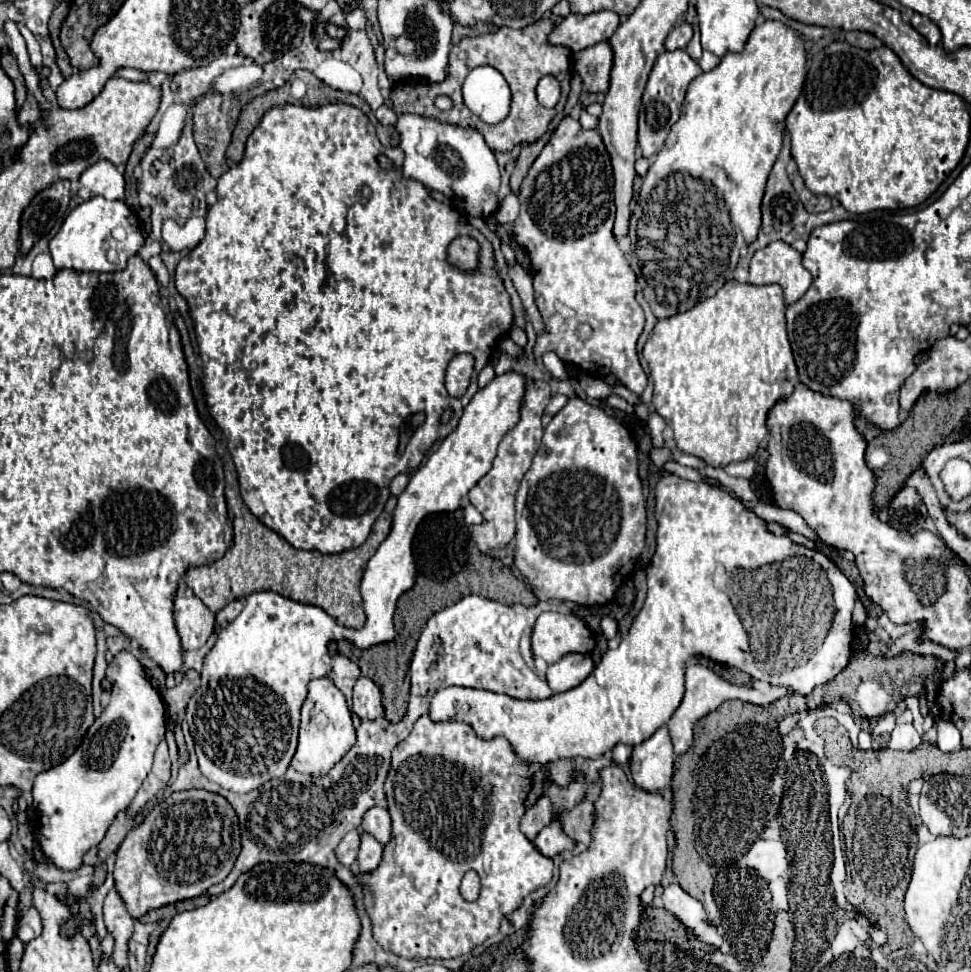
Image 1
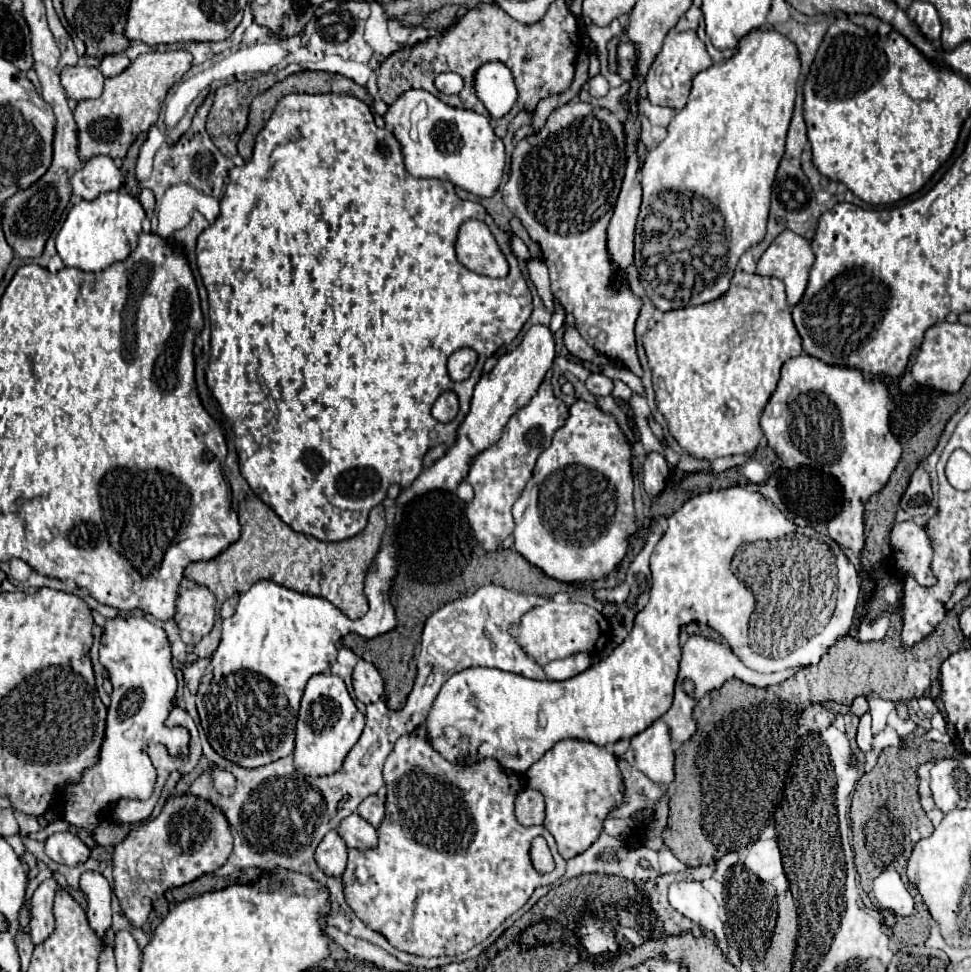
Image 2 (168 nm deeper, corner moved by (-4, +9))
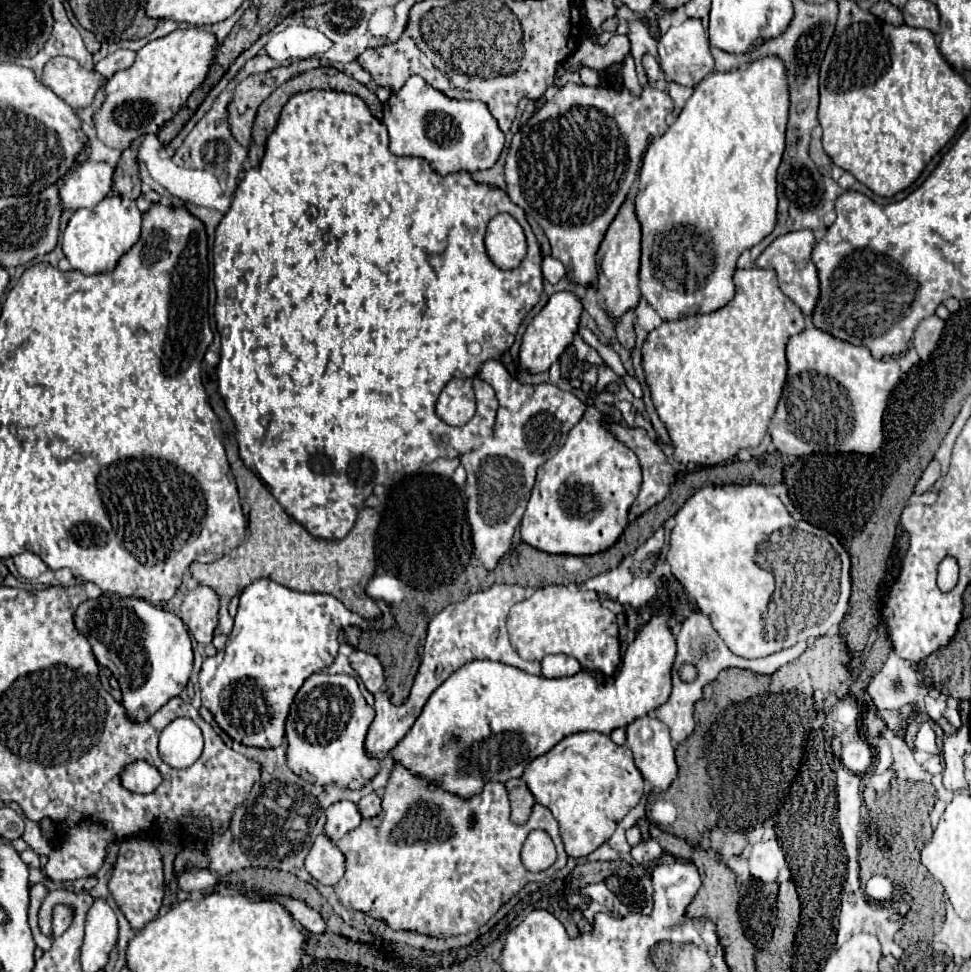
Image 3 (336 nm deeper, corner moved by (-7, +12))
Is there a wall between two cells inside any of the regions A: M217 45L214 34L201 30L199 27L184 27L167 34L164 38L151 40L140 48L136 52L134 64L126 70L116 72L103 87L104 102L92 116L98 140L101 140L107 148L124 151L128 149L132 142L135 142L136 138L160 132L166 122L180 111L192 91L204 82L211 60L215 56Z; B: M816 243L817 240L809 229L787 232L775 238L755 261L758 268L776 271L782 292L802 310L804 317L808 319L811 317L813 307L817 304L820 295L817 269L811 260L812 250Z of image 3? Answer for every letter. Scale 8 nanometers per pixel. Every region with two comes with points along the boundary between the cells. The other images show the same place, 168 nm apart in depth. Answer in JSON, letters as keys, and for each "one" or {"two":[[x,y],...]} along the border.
{"A":"one","B":"one"}

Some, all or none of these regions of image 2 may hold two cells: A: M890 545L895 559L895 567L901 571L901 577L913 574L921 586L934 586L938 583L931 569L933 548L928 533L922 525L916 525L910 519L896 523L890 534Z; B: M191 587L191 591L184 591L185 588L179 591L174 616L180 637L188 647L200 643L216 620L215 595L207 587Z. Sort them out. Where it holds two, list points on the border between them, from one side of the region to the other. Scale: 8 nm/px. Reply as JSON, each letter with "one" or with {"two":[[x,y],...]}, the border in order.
{"A":"one","B":"one"}

